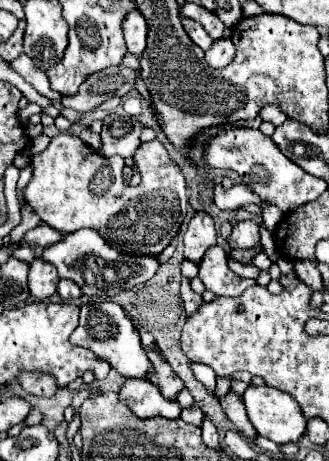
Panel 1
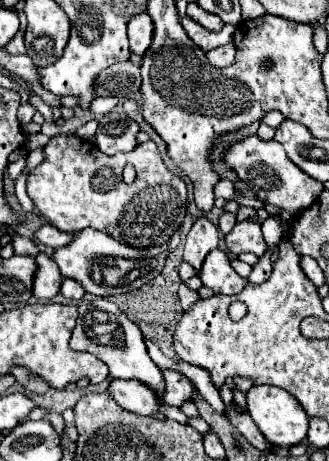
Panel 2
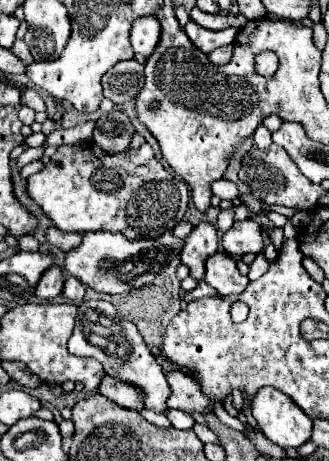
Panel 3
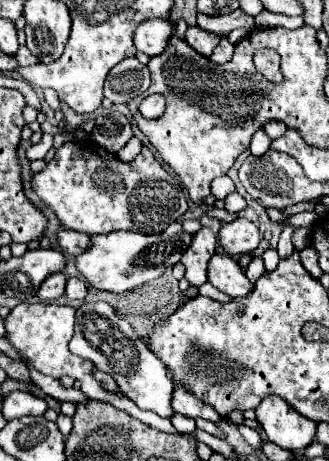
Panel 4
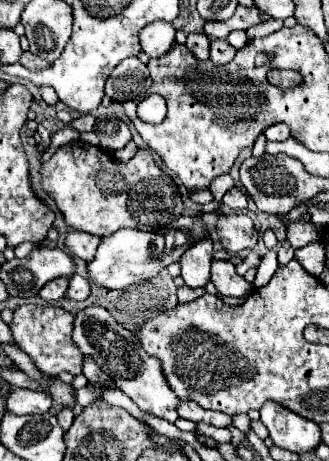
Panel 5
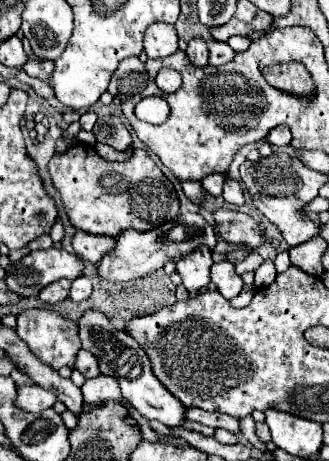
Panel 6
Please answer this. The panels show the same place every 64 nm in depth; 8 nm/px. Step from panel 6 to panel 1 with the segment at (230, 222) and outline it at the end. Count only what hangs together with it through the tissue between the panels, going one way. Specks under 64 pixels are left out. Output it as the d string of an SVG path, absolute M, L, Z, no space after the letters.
M240 220L234 224L234 230L228 238L228 246L234 248L260 248L260 226L254 220Z

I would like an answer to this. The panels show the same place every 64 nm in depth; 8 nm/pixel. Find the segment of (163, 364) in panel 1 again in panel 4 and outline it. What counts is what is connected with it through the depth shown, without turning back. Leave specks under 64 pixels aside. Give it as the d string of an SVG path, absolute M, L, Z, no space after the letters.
M174 388L174 398L172 398L172 408L176 414L188 416L188 418L204 418L210 422L222 422L224 418L214 410L208 408L208 404L200 404L200 400L196 400L196 396L192 396L190 392L184 392L184 388Z

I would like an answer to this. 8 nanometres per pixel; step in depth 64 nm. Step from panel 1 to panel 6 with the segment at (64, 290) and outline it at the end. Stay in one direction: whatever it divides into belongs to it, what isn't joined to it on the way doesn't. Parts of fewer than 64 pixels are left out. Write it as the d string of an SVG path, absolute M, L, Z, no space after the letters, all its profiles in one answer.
M80 276L80 278L76 278L76 280L72 282L72 288L70 288L70 298L72 298L74 302L88 300L88 298L90 298L90 294L92 294L92 282L90 282L90 278Z

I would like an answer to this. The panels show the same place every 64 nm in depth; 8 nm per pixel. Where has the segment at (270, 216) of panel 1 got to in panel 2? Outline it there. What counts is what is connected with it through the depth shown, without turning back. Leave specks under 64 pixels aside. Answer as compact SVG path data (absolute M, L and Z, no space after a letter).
M272 216L272 218L264 220L264 222L262 222L262 232L264 232L264 240L266 240L268 248L270 248L270 246L276 246L276 244L282 240L282 236L284 236L282 218Z

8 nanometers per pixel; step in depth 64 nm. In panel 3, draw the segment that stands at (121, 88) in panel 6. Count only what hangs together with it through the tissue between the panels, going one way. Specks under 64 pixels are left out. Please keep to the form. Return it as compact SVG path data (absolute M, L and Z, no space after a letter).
M134 58L118 62L104 74L102 86L104 98L112 100L114 104L134 100L138 92L144 88L144 66L138 64Z

